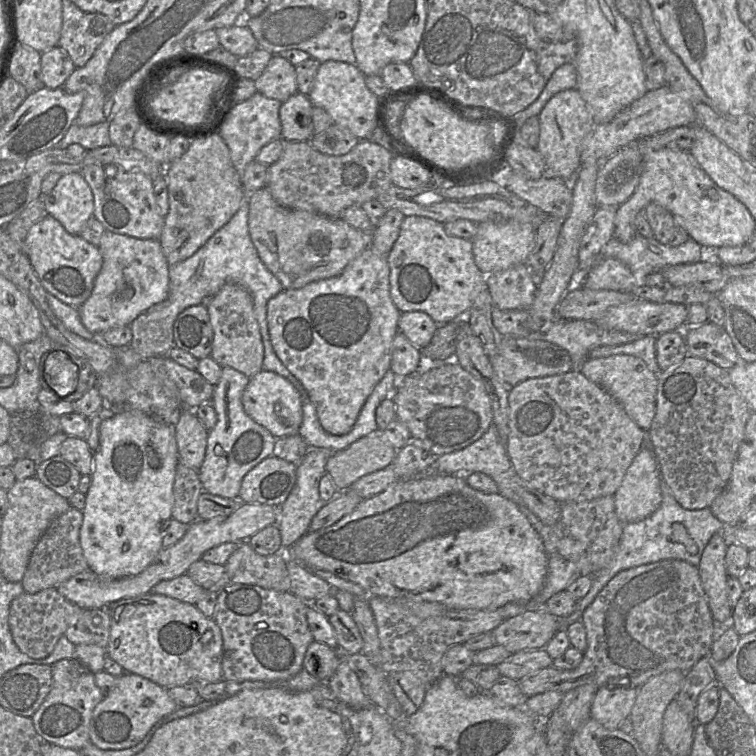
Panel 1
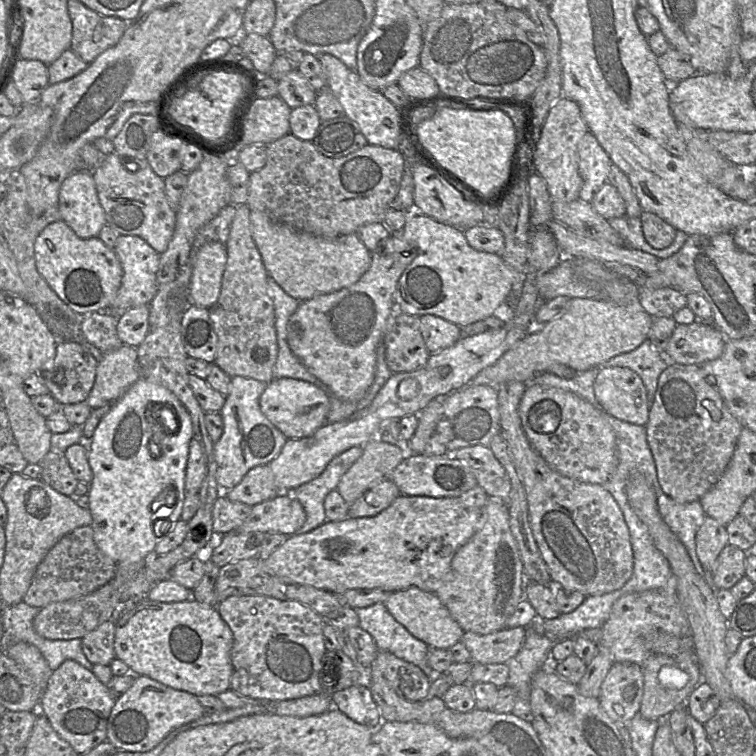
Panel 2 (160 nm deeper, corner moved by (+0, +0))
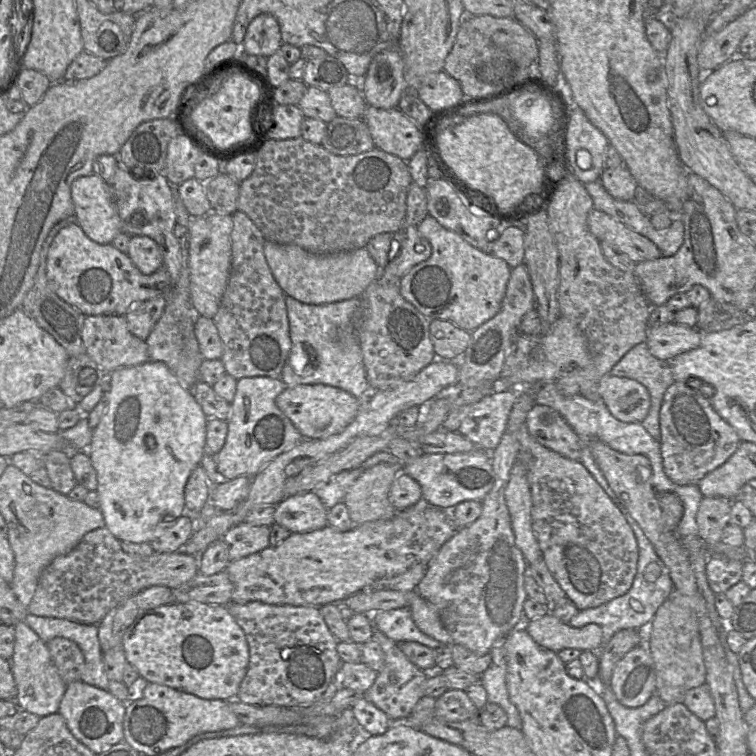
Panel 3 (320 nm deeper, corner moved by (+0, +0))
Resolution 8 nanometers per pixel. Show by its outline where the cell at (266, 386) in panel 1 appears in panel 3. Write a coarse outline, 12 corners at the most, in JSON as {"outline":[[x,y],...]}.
{"outline":[[287,387],[275,403],[304,439],[353,421],[361,400],[336,387]]}

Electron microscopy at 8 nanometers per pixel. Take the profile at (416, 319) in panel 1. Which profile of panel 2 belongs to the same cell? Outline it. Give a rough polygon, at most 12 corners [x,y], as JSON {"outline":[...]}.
{"outline":[[419,316],[430,353],[457,343],[462,329],[439,316]]}

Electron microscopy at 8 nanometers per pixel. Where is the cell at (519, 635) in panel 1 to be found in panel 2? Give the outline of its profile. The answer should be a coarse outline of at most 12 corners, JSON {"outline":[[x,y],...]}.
{"outline":[[526,628],[460,641],[474,664],[505,663],[519,652]]}

